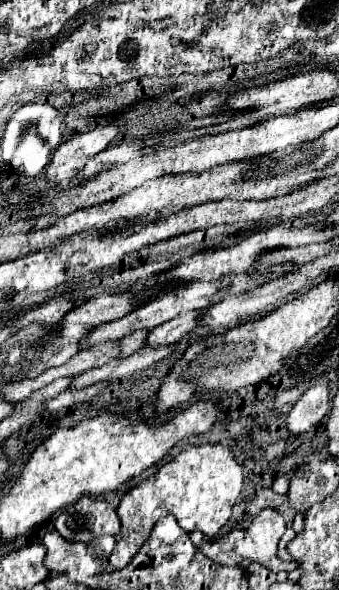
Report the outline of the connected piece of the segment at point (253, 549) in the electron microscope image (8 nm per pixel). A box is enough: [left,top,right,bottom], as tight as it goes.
[234,510,300,572]

